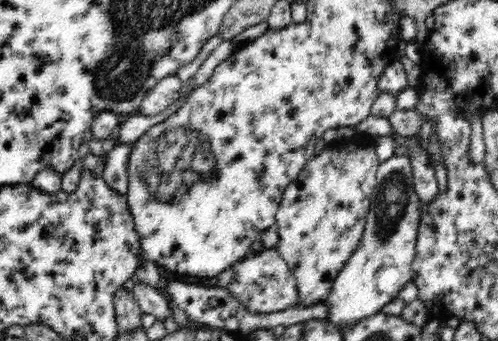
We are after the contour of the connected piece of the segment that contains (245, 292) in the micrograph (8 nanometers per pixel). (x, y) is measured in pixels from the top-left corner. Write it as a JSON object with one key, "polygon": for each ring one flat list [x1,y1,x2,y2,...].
{"polygon":[[275,246,246,256,234,264,234,274,227,289,230,294,252,314,277,313,299,304,297,282,287,262]]}

